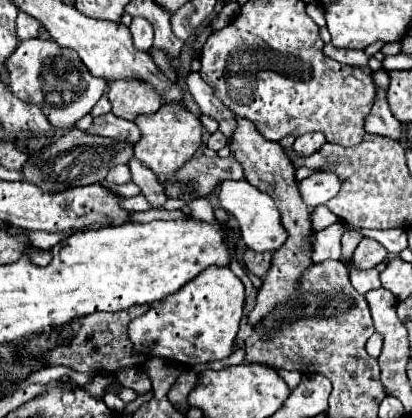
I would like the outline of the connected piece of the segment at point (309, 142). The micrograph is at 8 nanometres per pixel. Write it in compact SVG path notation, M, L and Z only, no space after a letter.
M307 133L307 135L297 137L293 149L301 151L301 155L309 155L309 153L317 151L317 147L321 147L321 143L325 143L325 135L321 135L321 133Z

